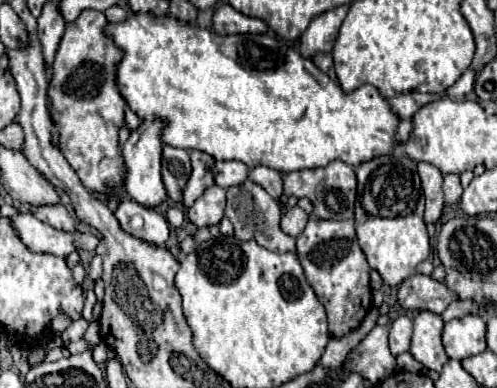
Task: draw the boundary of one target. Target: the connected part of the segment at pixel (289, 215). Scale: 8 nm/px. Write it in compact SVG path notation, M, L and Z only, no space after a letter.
M295 205L295 207L287 209L287 213L281 217L281 229L283 229L283 233L297 237L305 229L307 221L309 221L309 215L299 205Z

